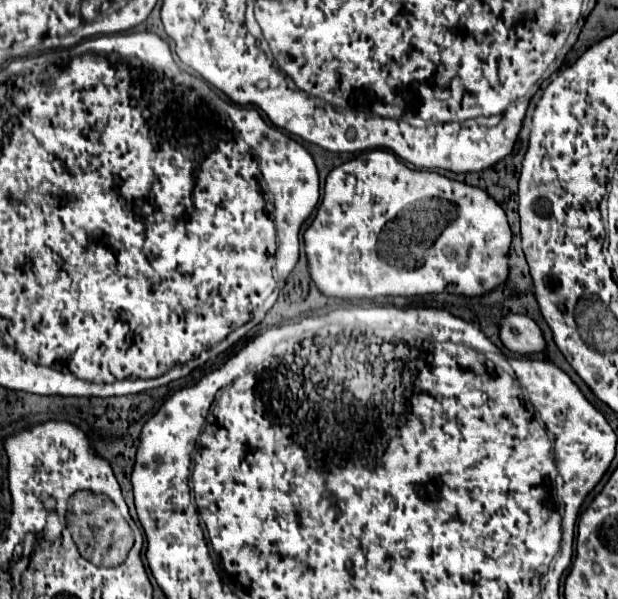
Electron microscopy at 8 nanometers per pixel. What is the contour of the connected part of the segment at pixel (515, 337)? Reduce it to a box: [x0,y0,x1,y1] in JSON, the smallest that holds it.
[501,316,547,356]

